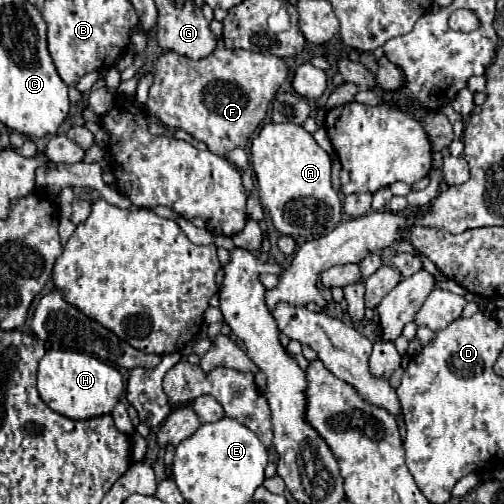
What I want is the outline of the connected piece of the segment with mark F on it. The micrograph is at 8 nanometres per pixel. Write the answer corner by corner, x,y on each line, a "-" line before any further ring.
217,46
215,52
203,60
189,60
187,56
165,52
155,64
155,82
149,88
147,110
157,116
169,128
183,128
193,134
197,140
207,142
209,150
225,156
233,148
245,148
249,136
259,128
261,120
267,114
267,106
273,100
277,88
285,82
289,68
285,60
277,56
265,56
251,50
229,50
225,46

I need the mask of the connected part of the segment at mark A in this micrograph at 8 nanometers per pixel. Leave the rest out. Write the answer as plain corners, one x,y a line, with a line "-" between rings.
291,122
265,124
259,134
251,140
251,166
257,178
259,200
263,210
271,216
273,226
295,240
313,240
331,232
341,222
341,200
331,186
331,160
329,154
313,140
313,136
303,126
293,126

